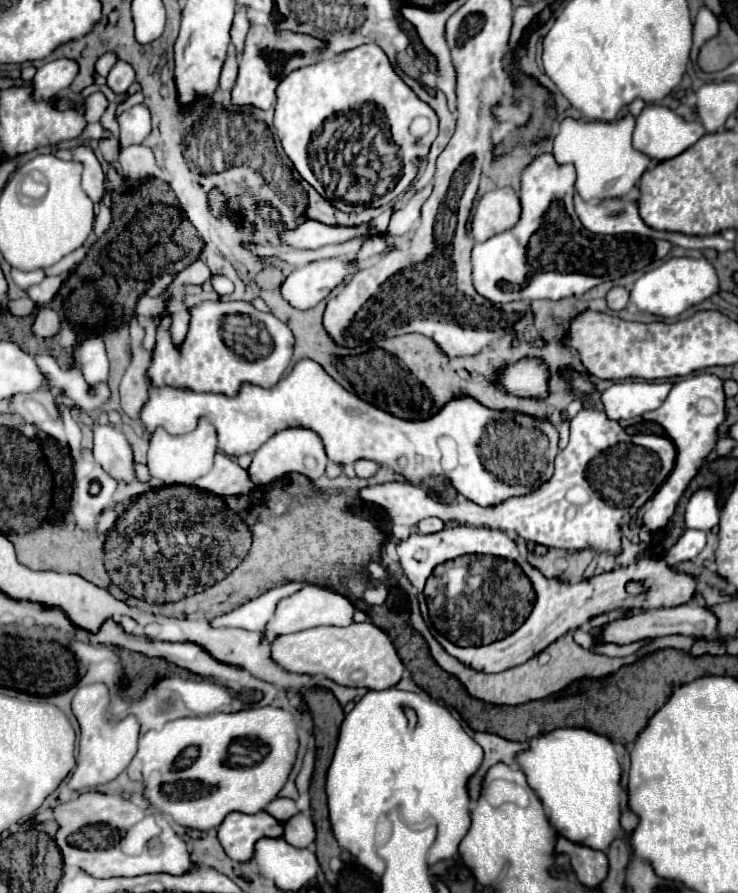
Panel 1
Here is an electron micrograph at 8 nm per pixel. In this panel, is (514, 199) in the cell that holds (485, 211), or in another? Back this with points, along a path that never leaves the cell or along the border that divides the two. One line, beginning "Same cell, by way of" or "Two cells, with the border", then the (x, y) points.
Same cell, by way of (499, 203)

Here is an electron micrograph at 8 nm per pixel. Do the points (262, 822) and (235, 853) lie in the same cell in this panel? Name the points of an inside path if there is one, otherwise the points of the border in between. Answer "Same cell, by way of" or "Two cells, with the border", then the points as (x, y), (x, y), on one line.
Same cell, by way of (250, 837)

